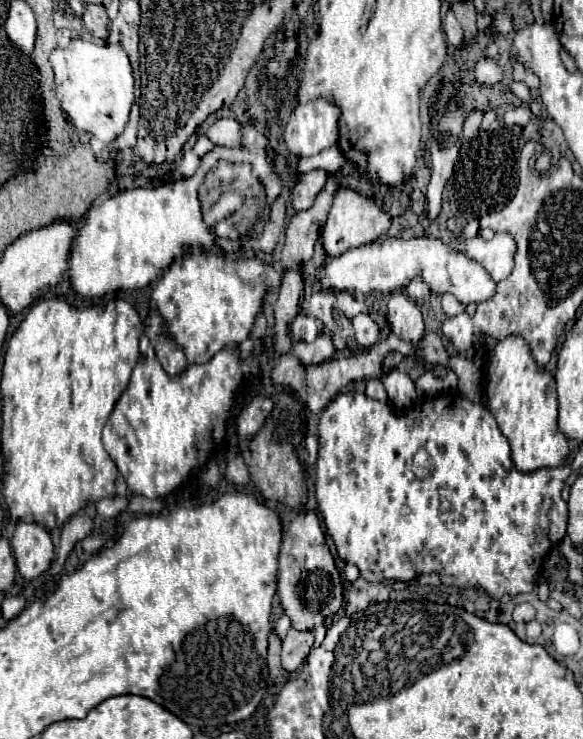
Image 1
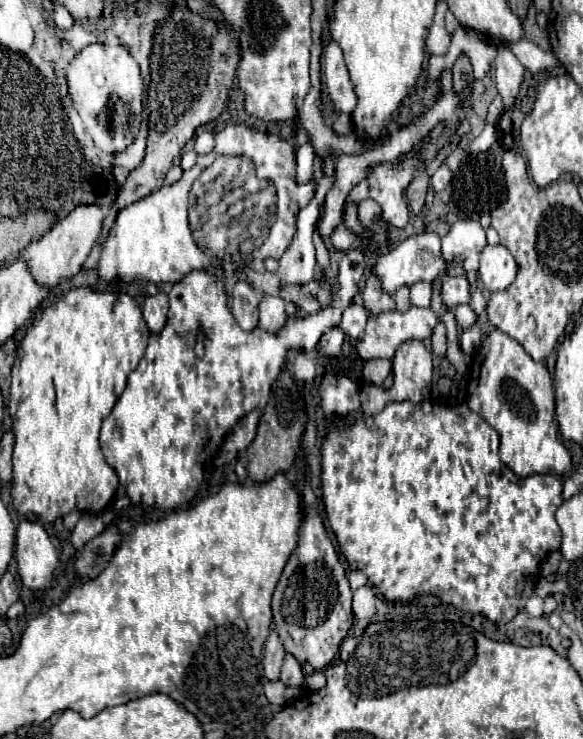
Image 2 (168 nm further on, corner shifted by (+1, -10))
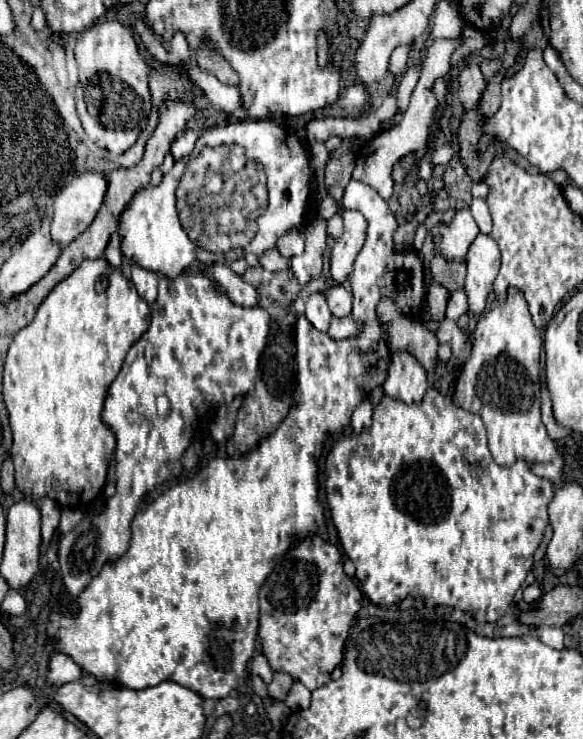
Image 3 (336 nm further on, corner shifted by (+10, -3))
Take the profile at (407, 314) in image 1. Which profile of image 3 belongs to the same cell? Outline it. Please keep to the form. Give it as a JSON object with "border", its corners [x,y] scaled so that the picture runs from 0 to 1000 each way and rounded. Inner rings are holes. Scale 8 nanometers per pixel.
{"border":[[[676,475],[669,505],[655,524],[666,537],[679,537],[683,543],[693,545],[724,543],[734,526],[731,502],[717,494],[703,475]]]}

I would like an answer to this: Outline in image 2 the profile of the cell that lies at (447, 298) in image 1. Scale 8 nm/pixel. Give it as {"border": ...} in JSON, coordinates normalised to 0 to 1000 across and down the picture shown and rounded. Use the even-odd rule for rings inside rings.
{"border":[[[794,411],[794,414],[780,414],[777,417],[777,425],[780,425],[780,433],[784,433],[784,441],[787,444],[804,444],[815,433],[818,433],[818,428],[811,425],[811,419],[808,419],[808,414],[804,411]]]}

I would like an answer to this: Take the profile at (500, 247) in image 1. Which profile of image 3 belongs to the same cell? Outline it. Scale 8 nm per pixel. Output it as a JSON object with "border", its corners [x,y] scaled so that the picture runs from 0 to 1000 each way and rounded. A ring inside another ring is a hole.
{"border":[[[823,315],[799,345],[803,369],[796,380],[796,396],[803,402],[803,424],[827,426],[834,418],[837,396],[858,364],[858,337],[840,318]]]}

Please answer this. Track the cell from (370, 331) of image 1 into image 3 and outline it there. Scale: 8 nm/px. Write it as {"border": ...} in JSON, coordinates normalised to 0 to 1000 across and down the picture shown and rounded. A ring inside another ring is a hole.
{"border":[[[569,386],[559,394],[563,415],[573,429],[593,429],[604,421],[604,396],[590,386]]]}

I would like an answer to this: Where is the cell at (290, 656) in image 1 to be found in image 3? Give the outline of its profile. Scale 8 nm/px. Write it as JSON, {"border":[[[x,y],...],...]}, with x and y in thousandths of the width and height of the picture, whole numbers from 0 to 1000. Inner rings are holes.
{"border":[[[470,911],[470,922],[460,927],[460,940],[473,949],[487,949],[501,930],[501,916],[491,911]]]}

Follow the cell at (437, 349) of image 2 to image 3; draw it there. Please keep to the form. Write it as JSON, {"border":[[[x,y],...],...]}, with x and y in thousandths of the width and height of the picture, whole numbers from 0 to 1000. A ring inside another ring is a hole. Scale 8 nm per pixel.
{"border":[[[738,369],[738,391],[731,402],[731,424],[727,424],[727,437],[738,448],[748,448],[755,434],[762,434],[762,418],[768,407],[768,391],[758,388]]]}

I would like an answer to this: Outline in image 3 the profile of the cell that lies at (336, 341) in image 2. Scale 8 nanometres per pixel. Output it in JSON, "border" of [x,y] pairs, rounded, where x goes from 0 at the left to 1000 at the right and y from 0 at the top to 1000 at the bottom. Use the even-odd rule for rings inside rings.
{"border":[[[552,394],[545,396],[535,396],[525,407],[525,429],[528,434],[545,445],[545,448],[563,448],[563,440],[566,440],[566,432],[569,432],[569,424],[563,418],[563,410],[559,410],[559,402]]]}

